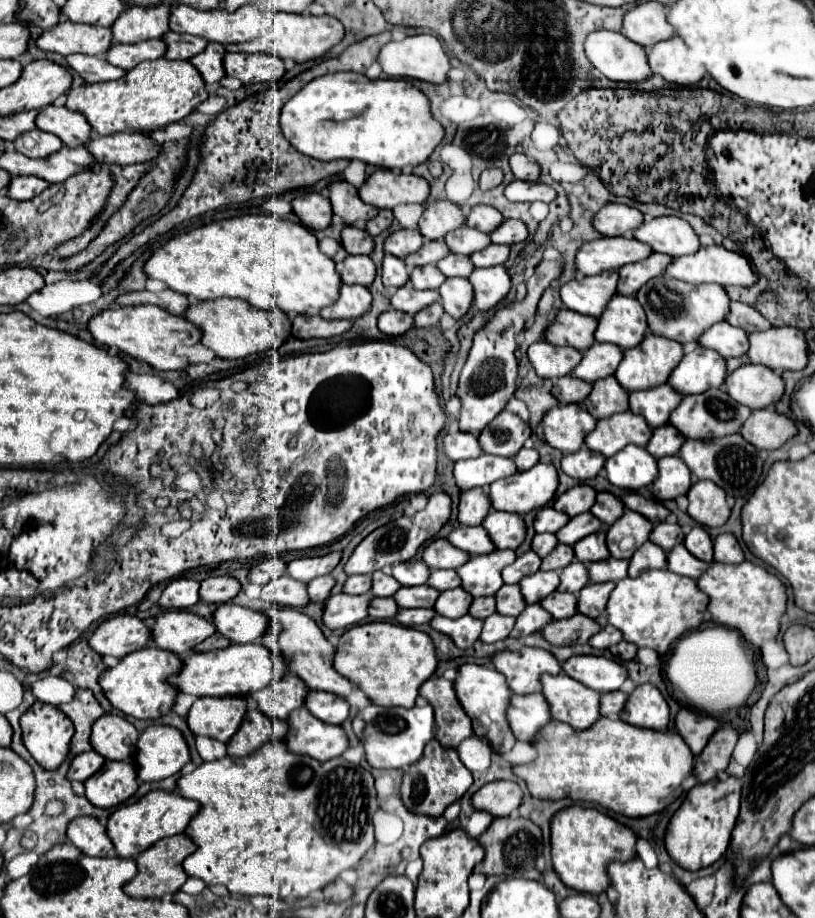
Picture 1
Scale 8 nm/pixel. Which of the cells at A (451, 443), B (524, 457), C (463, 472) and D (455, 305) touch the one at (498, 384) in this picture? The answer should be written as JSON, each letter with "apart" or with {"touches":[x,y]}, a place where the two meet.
{"A":{"touches":[466,431]},"B":"apart","C":"apart","D":"apart"}

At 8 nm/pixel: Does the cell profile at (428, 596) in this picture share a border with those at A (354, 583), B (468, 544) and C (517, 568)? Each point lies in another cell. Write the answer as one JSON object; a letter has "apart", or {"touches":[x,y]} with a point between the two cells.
{"A":"apart","B":"apart","C":"apart"}

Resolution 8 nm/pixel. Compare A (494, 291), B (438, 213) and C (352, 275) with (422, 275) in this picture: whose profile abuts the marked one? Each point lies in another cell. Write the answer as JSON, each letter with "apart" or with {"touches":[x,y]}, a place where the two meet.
{"A":"apart","B":"apart","C":"apart"}

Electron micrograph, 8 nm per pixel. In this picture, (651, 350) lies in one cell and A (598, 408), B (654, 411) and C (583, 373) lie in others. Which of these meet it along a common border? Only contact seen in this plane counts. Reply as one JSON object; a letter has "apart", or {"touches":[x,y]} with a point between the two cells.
{"A":{"touches":[621,384]},"B":{"touches":[648,387]},"C":{"touches":[620,362]}}

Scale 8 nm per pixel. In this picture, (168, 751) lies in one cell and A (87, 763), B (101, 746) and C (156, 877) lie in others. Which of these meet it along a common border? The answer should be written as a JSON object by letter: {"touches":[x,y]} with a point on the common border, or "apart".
{"A":"apart","B":{"touches":[134,747]},"C":"apart"}

